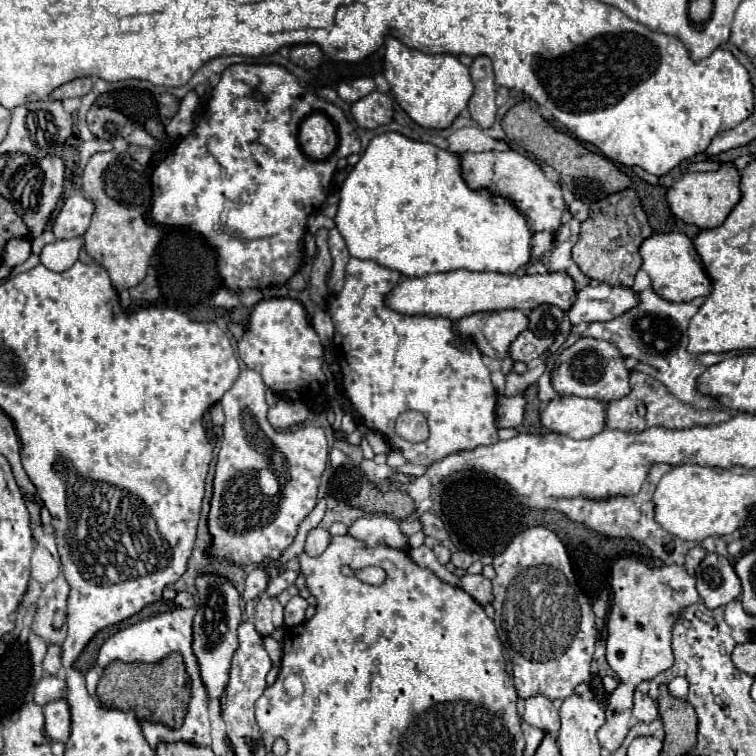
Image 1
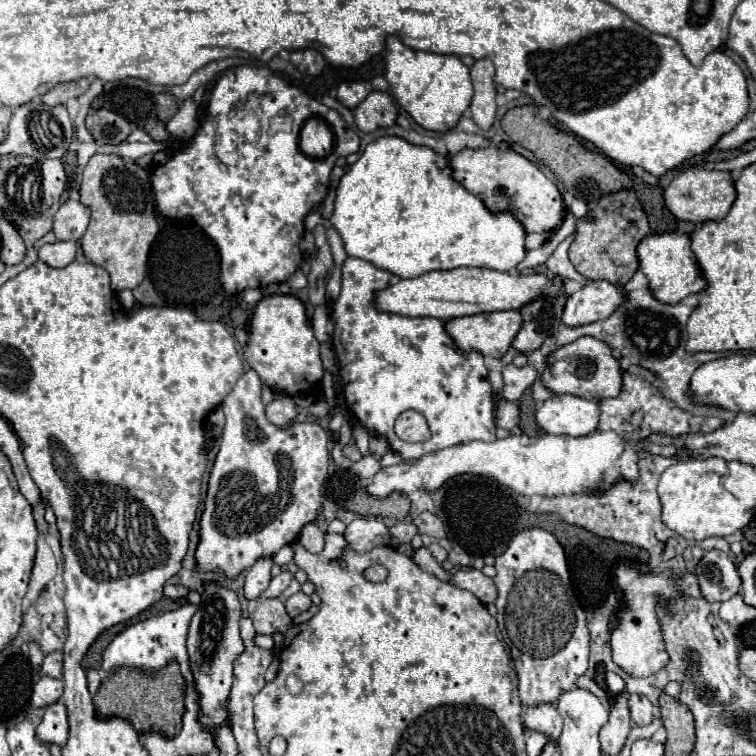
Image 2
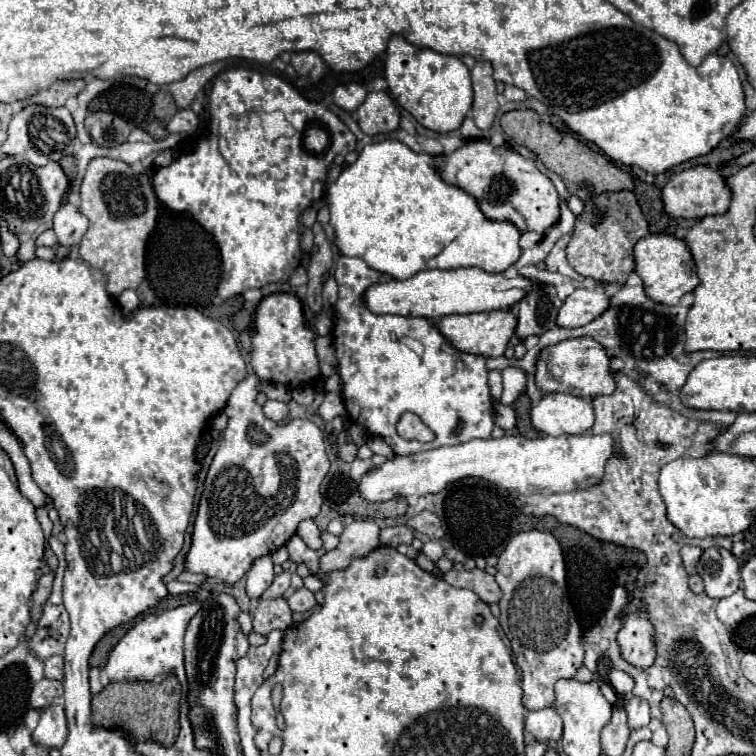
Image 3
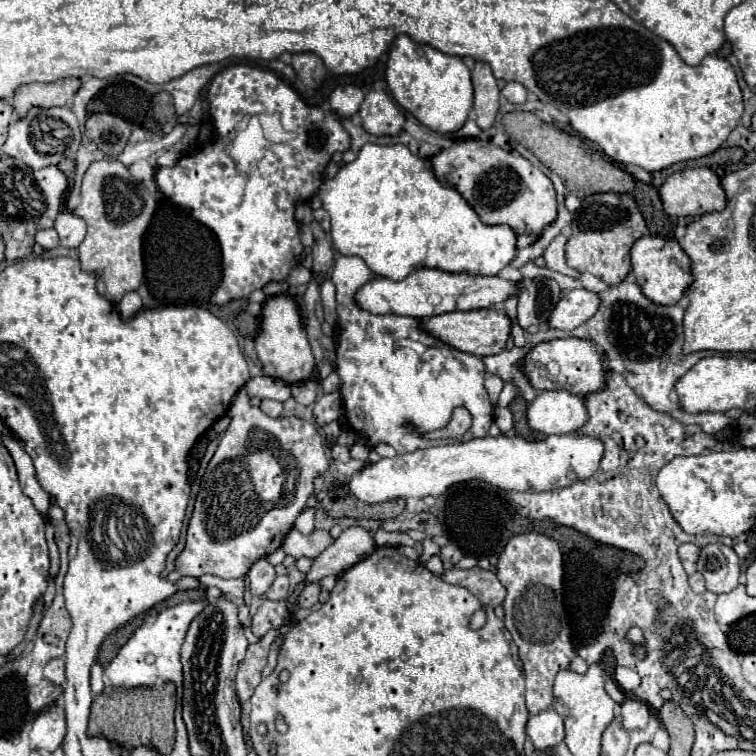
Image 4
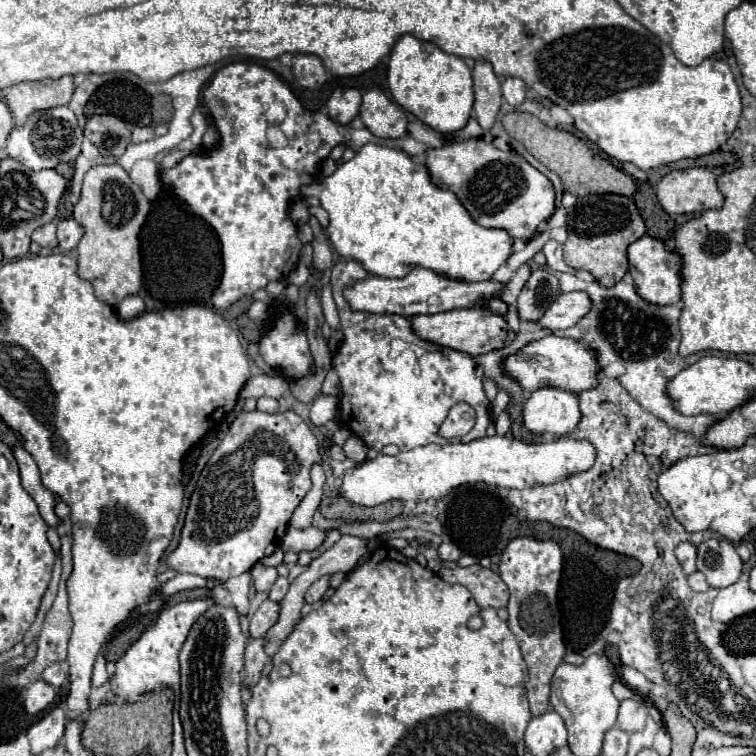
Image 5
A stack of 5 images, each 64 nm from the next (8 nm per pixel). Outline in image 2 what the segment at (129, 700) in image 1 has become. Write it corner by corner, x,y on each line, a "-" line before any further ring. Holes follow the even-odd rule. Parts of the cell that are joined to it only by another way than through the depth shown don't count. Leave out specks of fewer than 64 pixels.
176,662
164,668
164,674
152,674
138,668
118,668
108,682
100,686
94,696
94,708
98,718
124,718
138,734
160,732
166,738
174,738
182,726
184,714
184,678

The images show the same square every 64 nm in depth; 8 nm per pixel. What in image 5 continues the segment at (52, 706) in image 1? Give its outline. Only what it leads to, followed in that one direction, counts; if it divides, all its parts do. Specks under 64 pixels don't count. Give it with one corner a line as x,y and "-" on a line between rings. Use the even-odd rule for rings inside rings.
60,706
46,712
30,730
28,730
28,742
30,752
40,754
42,750
52,750
58,746
58,742
64,736
66,726
66,714

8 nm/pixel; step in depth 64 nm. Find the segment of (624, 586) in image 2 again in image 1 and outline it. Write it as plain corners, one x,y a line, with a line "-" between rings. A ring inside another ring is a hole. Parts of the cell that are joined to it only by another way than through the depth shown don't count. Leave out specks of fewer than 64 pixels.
620,556
612,566
612,592
614,604
608,614
606,658
612,670
618,674
620,686
610,694
606,706
606,724
598,730
600,746
608,752
616,752
628,734
634,686
642,680
658,676
674,664
670,644
672,626
686,606
700,602
696,578
690,576
684,566
648,568
633,556

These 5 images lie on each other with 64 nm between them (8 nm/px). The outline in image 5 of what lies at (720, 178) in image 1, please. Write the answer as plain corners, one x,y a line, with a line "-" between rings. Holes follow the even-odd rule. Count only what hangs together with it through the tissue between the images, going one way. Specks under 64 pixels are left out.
708,168
668,172
658,182
656,196
668,214
700,214
702,210
720,208
724,204
716,176

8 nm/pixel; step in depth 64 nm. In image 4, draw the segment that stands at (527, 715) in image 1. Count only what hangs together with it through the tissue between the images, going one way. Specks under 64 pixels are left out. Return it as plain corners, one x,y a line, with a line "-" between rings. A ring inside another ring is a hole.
552,708
544,710
536,716
530,716
530,720
526,724
526,734
530,736
530,740
538,752
548,752
564,740
562,718

